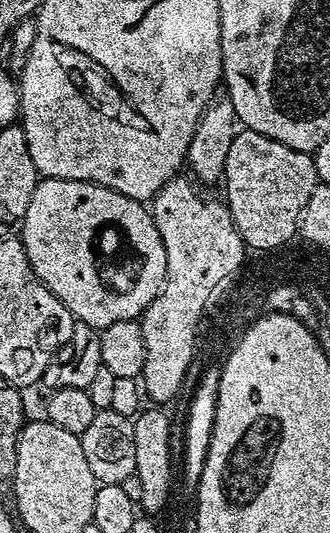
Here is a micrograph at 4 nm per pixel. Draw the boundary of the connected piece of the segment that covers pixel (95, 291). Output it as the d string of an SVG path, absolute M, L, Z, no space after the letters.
M39 178L38 182L34 184L34 192L28 201L28 209L24 213L20 246L25 255L25 260L28 261L28 267L32 269L32 275L60 301L64 301L64 305L74 315L77 322L100 332L106 331L117 323L133 323L141 320L146 310L152 305L152 301L156 301L158 291L166 279L164 241L160 241L160 229L156 229L153 210L147 204L132 201L132 197L124 197L124 193L116 193L116 189L108 189L104 185L96 185L92 181Z

